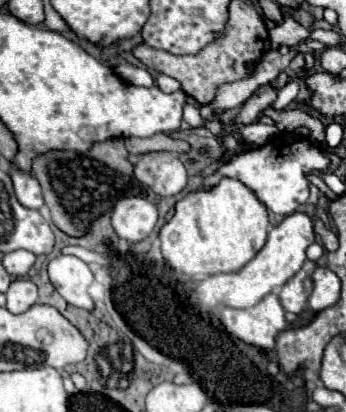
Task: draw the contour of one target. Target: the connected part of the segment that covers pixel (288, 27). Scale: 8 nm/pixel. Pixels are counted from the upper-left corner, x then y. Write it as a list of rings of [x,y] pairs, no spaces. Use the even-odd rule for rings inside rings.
[[[287,16],[281,24],[269,30],[269,48],[277,50],[279,44],[298,44],[308,38],[310,32],[301,24],[297,24],[291,16]]]

